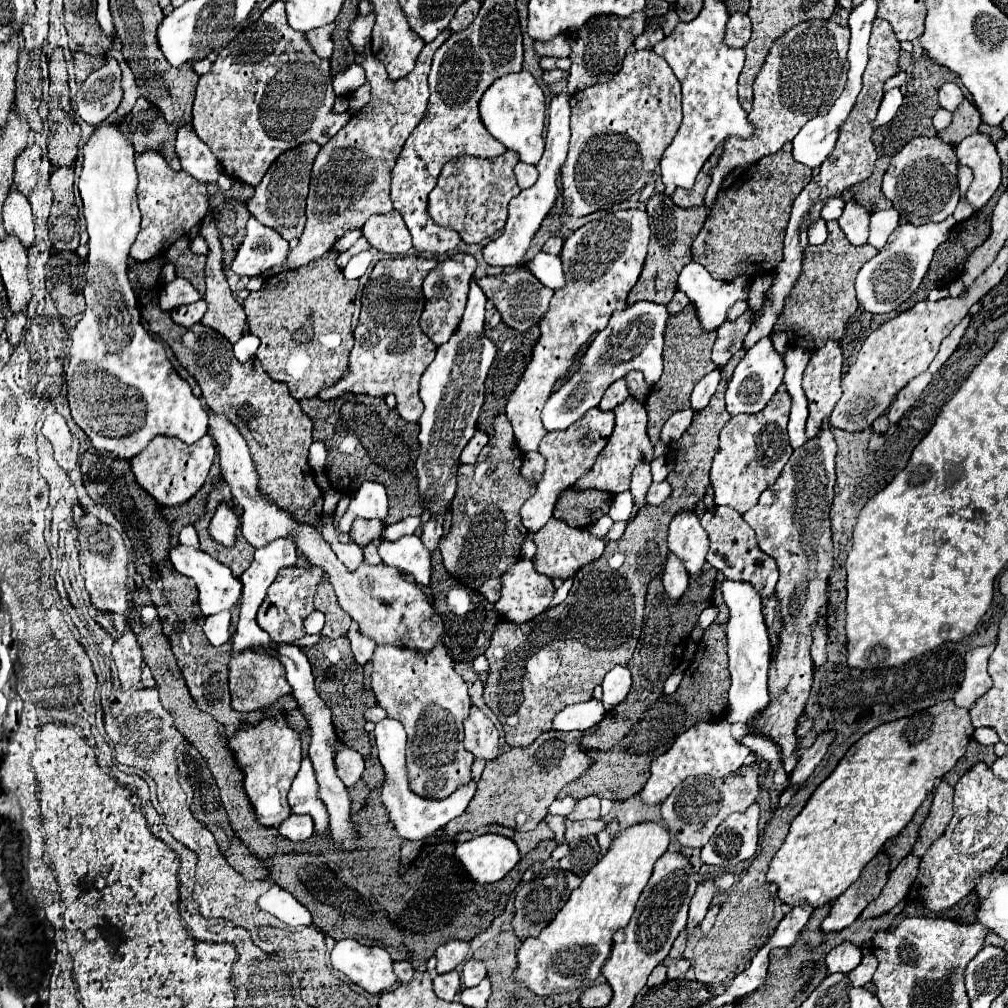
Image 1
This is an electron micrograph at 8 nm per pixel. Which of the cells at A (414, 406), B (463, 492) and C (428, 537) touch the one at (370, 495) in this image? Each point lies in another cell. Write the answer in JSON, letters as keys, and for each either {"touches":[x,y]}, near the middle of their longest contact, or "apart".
{"A":"apart","B":"apart","C":"apart"}

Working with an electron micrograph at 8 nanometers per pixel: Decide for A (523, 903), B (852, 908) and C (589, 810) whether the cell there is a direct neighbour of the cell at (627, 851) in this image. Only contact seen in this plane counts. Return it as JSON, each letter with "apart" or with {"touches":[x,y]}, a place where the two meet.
{"A":{"touches":[556,913]},"B":"apart","C":"apart"}

